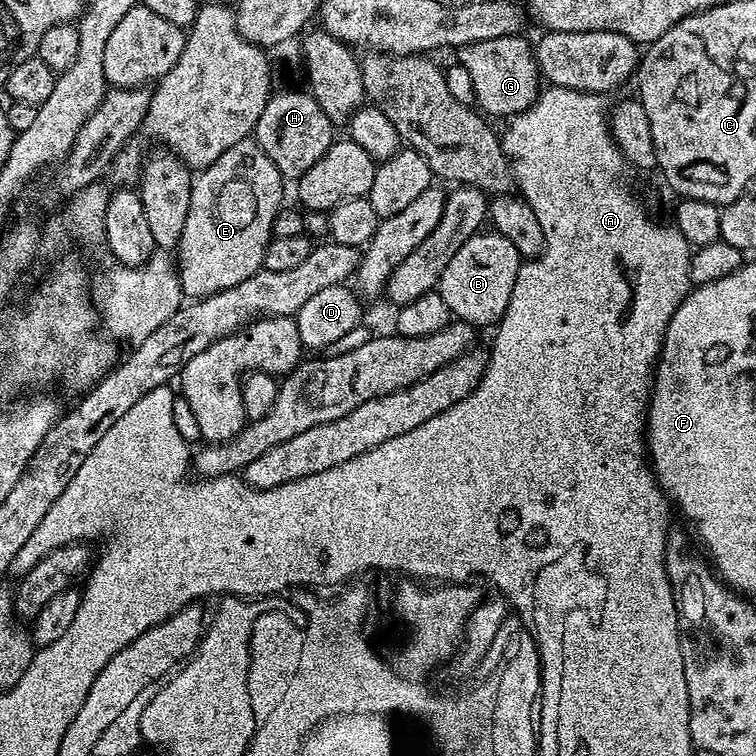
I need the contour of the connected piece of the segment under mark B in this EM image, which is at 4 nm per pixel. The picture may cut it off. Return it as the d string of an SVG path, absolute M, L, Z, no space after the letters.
M481 230L468 239L466 246L450 258L446 270L442 270L438 285L442 302L446 302L455 319L473 326L495 326L502 314L506 314L506 306L510 306L510 294L521 263L522 258L510 238L502 238L495 230Z

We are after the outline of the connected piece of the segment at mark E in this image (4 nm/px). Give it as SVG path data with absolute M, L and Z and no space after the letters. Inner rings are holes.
M249 138L230 146L210 167L203 169L193 179L190 190L190 210L186 210L186 227L182 229L179 246L174 249L174 259L178 265L180 291L185 297L200 300L222 290L246 282L255 272L264 267L266 246L271 242L274 218L285 203L285 177L270 162L255 139Z

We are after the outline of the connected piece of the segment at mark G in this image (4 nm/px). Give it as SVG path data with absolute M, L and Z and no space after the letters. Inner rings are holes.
M523 35L490 38L490 42L474 42L459 49L458 62L466 66L470 78L474 78L474 94L481 113L489 117L511 118L537 103L542 91L542 77L536 69L533 45L524 39Z

